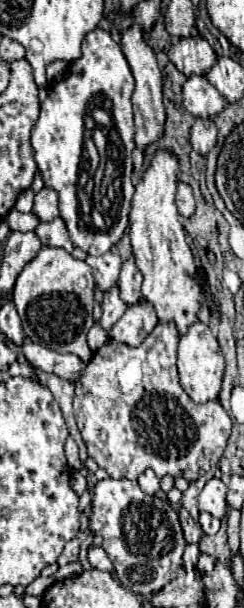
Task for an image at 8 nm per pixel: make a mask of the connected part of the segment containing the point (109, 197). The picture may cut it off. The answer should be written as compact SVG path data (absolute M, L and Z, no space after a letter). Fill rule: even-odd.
M97 27L85 35L83 53L71 63L67 75L49 83L47 99L41 103L39 121L31 133L35 161L43 173L45 187L51 187L59 193L59 211L69 229L71 241L89 255L109 251L111 245L121 239L129 223L129 203L135 191L131 183L131 153L135 147L135 125L131 111L133 87L135 81L119 43L113 41L109 31Z

